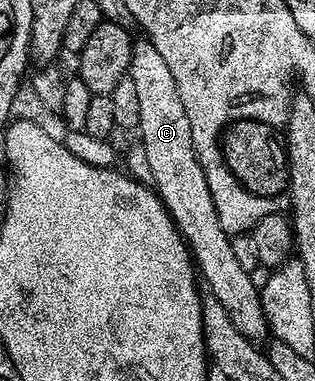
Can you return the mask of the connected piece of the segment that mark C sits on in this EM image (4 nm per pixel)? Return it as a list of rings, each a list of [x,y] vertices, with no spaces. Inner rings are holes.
[[[146,37],[133,40],[127,76],[137,91],[139,125],[136,129],[156,194],[192,252],[194,265],[201,280],[206,281],[209,294],[230,313],[230,321],[234,321],[234,329],[238,329],[242,337],[260,341],[263,335],[269,334],[260,291],[252,283],[250,272],[240,266],[234,255],[231,236],[217,217],[204,171],[193,147],[193,132],[179,96],[177,81],[158,49]]]

